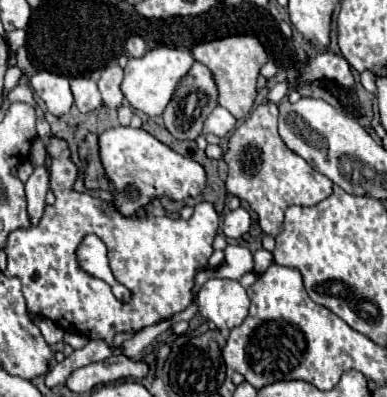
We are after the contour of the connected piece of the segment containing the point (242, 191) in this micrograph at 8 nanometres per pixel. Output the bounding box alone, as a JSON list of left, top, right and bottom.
[223,102,333,238]

